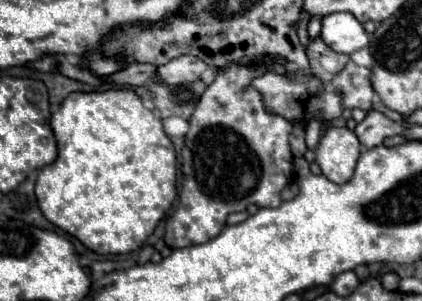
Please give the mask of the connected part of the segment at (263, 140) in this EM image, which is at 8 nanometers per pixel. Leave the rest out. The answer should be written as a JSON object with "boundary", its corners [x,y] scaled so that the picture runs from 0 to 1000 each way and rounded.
{"boundary":[[[545,216],[526,229],[507,276],[479,309],[460,382],[450,389],[450,435],[431,495],[431,628],[422,688],[393,734],[393,814],[422,827],[498,801],[536,748],[545,708],[578,701],[597,674],[611,688],[659,688],[664,635],[697,598],[694,512],[682,468],[692,409],[626,362],[616,309],[592,289],[592,269],[607,249],[621,249],[611,223]]]}

